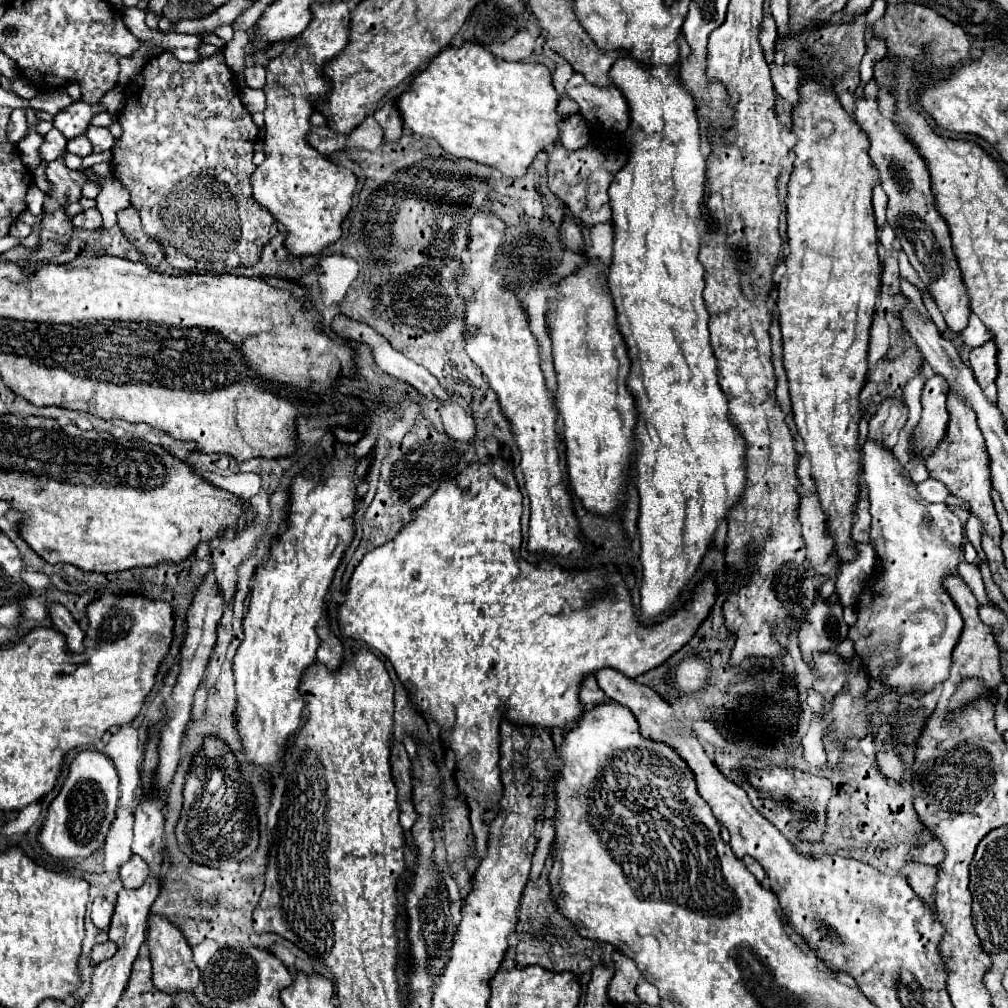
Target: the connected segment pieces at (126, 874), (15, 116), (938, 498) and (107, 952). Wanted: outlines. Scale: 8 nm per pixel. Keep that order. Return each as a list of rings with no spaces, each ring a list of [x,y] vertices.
[[[137,855],[131,857],[129,863],[125,863],[121,867],[121,879],[123,879],[123,886],[125,888],[139,888],[143,879],[147,879],[149,875],[149,867],[145,865],[145,861]]]
[[[15,109],[11,113],[11,119],[9,119],[9,125],[7,125],[7,137],[13,145],[17,145],[21,139],[25,139],[29,131],[29,123],[27,123],[27,115],[23,109]]]
[[[927,479],[927,481],[919,483],[917,491],[919,491],[919,497],[929,501],[929,503],[943,503],[949,497],[947,487],[939,481],[933,481],[933,479]]]
[[[107,941],[107,943],[101,943],[101,945],[95,945],[89,953],[89,961],[91,965],[97,965],[109,957],[113,957],[117,953],[117,945],[113,941]]]

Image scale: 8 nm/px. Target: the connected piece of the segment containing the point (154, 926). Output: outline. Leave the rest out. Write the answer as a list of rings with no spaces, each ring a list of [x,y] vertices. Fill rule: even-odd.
[[[151,915],[147,919],[147,947],[149,947],[149,959],[153,965],[153,985],[165,993],[173,991],[193,991],[199,985],[199,969],[193,963],[193,953],[183,937],[183,933],[169,923],[165,917]]]

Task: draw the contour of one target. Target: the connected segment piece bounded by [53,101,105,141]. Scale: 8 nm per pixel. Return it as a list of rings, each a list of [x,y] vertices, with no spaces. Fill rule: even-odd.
[[[77,101],[77,103],[65,107],[63,111],[59,111],[53,117],[53,125],[71,141],[71,139],[83,135],[89,129],[91,119],[101,111],[105,111],[103,105],[87,105],[83,101]]]

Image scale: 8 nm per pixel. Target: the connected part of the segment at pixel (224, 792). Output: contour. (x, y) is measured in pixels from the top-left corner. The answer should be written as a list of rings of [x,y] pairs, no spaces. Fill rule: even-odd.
[[[215,735],[203,739],[203,747],[195,753],[183,785],[183,807],[175,825],[175,837],[183,853],[197,855],[195,861],[225,861],[233,855],[243,859],[259,845],[257,803],[249,779],[241,775],[239,761],[231,747]]]

